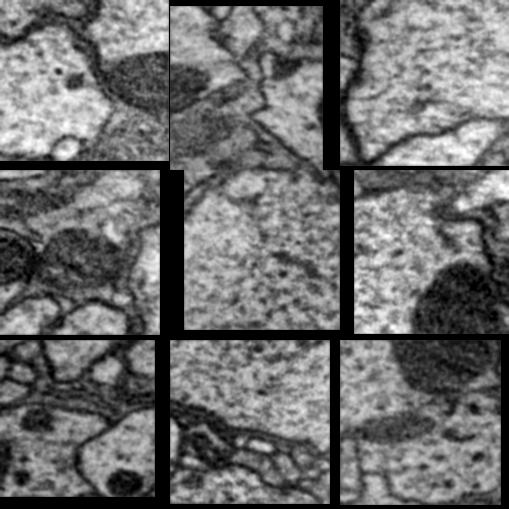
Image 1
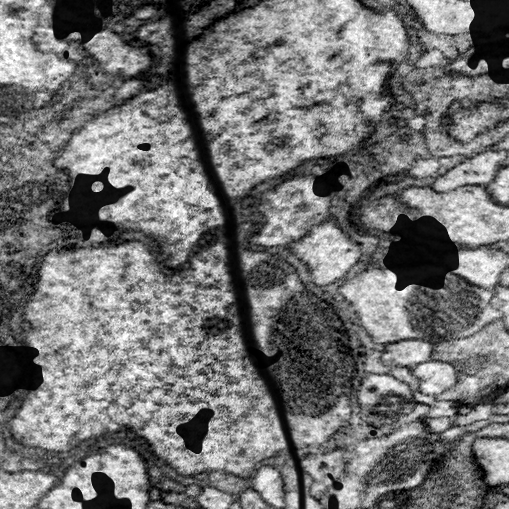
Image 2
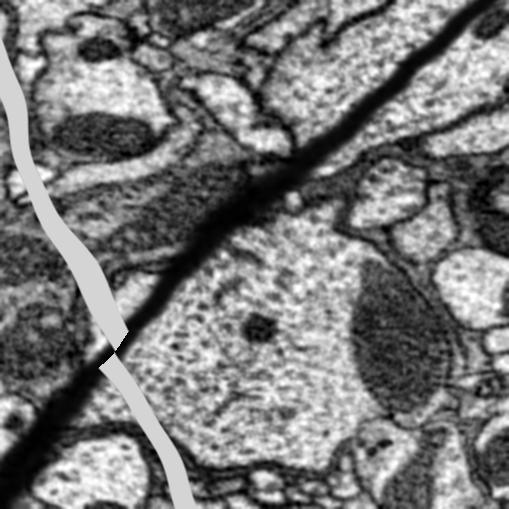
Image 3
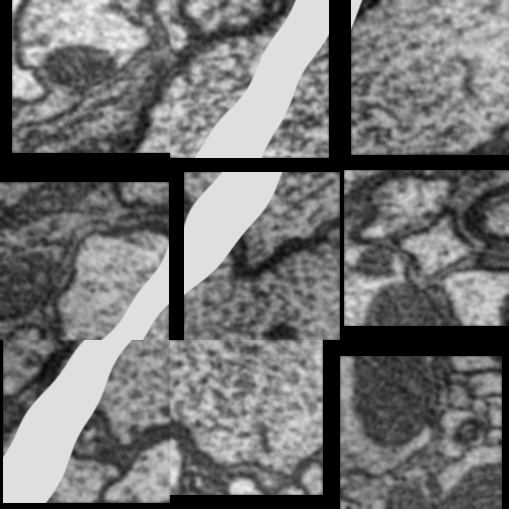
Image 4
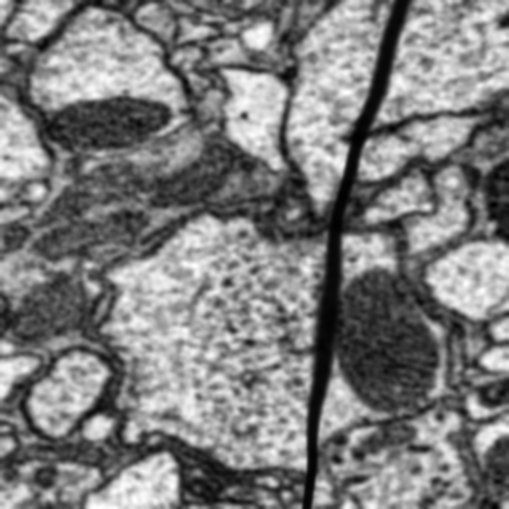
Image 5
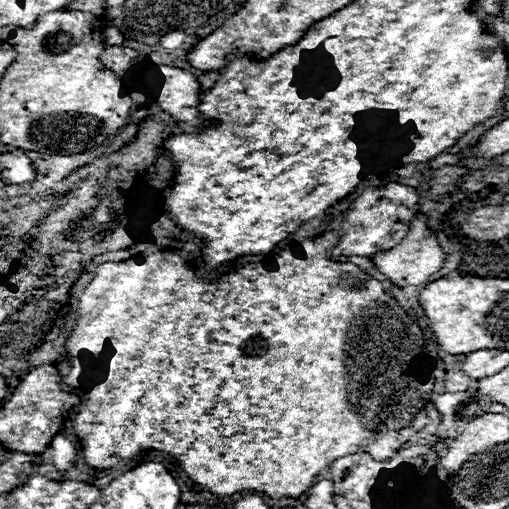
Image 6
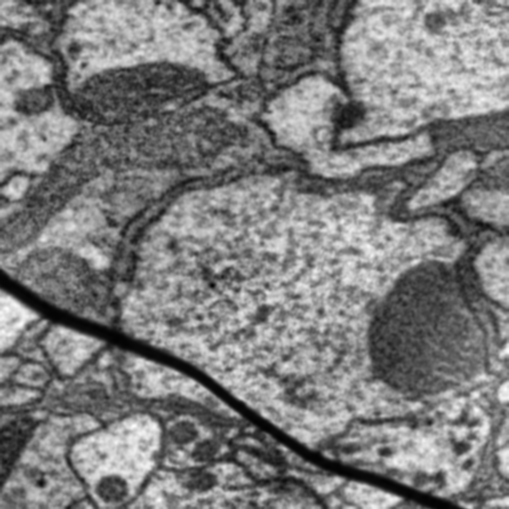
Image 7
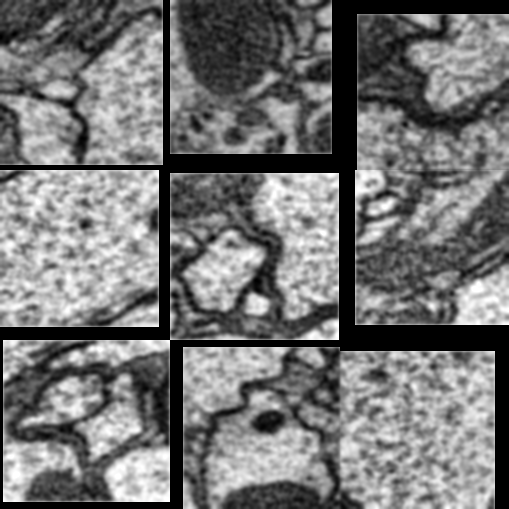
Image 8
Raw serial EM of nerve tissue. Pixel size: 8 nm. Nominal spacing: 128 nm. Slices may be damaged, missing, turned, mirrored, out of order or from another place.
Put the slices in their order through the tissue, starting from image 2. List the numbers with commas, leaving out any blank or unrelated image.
2, 4, 6, 3, 8, 5, 1, 7

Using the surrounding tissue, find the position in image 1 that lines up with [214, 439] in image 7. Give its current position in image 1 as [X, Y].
[231, 442]

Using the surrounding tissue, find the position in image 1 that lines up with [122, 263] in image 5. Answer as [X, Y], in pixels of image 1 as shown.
[139, 223]

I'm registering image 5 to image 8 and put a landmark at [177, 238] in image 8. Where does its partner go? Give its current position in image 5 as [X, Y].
[10, 368]

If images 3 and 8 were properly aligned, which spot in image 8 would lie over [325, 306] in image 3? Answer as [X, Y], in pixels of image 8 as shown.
[482, 358]

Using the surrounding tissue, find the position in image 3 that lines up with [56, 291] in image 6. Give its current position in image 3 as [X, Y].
[52, 305]

